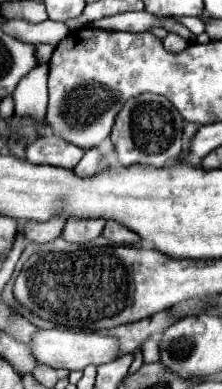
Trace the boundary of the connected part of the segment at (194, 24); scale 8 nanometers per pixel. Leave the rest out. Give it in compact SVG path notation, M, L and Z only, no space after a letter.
M176 18L180 24L184 24L194 36L198 36L198 34L202 34L204 32L204 22L200 22L198 18Z

